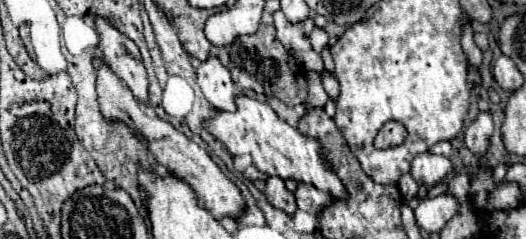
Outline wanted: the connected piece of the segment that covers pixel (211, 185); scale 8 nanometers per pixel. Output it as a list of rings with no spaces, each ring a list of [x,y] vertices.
[[[94,60],[94,66],[98,68],[98,98],[100,98],[100,110],[108,120],[122,120],[124,124],[132,126],[136,134],[140,134],[146,142],[148,148],[152,150],[152,154],[156,156],[158,164],[162,164],[168,172],[176,174],[178,178],[186,180],[192,190],[198,196],[198,202],[208,208],[216,218],[238,218],[244,214],[246,204],[242,198],[240,188],[214,164],[214,160],[208,156],[208,152],[204,148],[200,148],[194,140],[190,140],[186,134],[182,134],[180,130],[176,130],[170,122],[162,120],[156,116],[156,112],[152,108],[146,108],[142,102],[138,102],[130,88],[102,62],[102,60]]]

